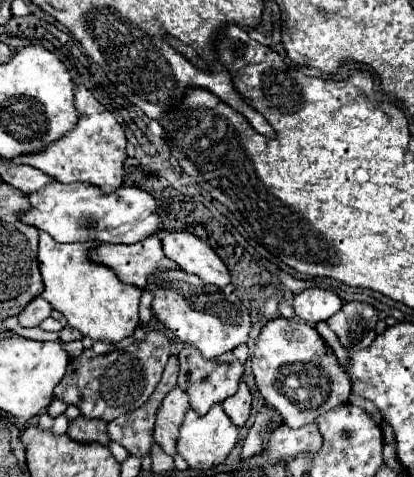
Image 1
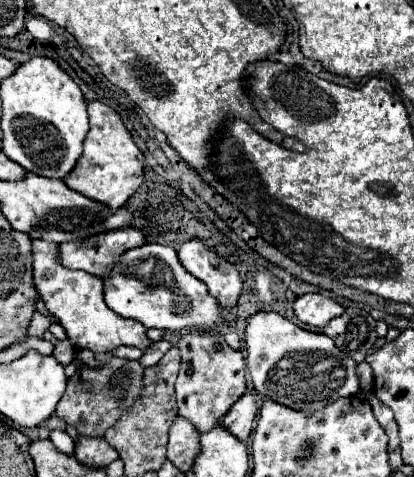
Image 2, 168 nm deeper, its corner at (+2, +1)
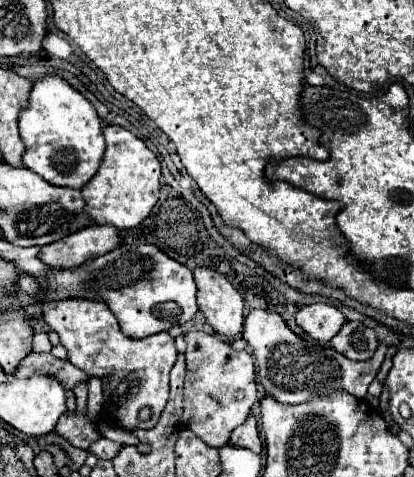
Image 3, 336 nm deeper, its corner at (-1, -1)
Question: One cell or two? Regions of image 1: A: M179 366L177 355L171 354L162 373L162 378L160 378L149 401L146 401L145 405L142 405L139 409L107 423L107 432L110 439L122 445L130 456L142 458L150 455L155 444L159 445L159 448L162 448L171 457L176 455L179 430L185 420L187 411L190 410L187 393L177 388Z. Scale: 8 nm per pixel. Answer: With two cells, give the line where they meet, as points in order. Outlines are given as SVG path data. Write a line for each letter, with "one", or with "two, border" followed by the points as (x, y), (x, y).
A: two, border (176, 388), (163, 399), (157, 410), (153, 427), (155, 443)

